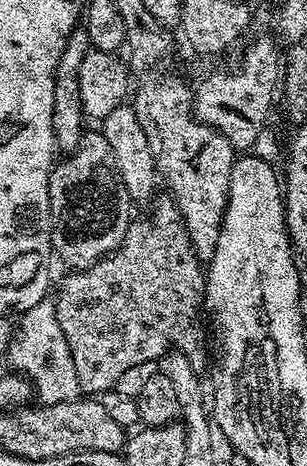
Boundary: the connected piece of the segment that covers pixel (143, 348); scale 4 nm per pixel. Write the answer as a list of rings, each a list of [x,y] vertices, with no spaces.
[[[159,198],[153,204],[150,219],[135,218],[131,222],[129,233],[117,249],[105,255],[96,265],[71,270],[70,276],[58,287],[54,304],[60,329],[70,346],[72,361],[76,361],[76,377],[82,390],[91,396],[98,397],[103,392],[115,390],[120,376],[132,369],[132,365],[161,360],[172,345],[186,354],[196,369],[202,369],[206,363],[206,351],[202,348],[206,339],[202,332],[206,271],[190,240],[188,229],[182,223],[180,209],[173,198],[165,198]]]

